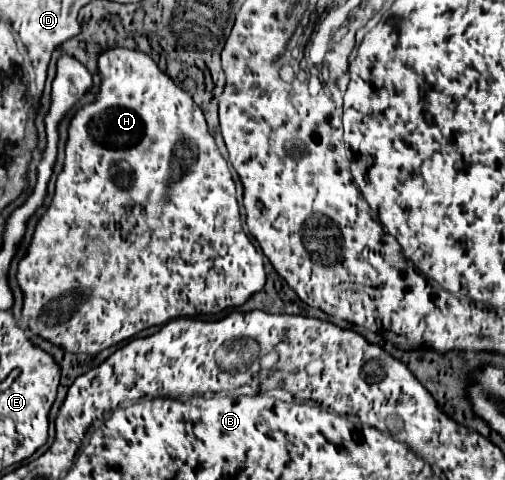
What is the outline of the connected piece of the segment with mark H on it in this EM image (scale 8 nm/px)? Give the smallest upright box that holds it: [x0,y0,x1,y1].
[16,46,266,354]

